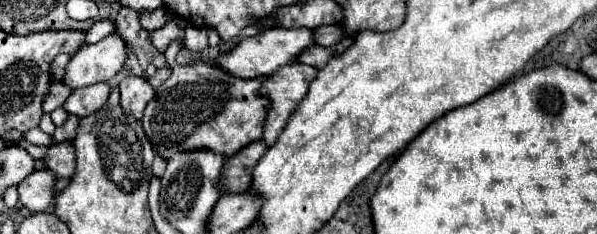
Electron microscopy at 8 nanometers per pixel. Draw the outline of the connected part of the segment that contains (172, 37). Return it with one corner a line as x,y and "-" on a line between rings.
169,21
169,23
165,23
159,31
155,31
155,33
151,35
151,41
153,41
153,45
157,47
157,51
165,53
167,47
169,47
173,41
183,43
183,29
179,29
173,21

